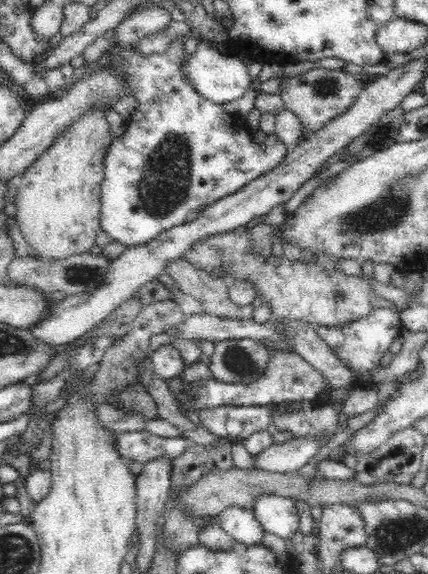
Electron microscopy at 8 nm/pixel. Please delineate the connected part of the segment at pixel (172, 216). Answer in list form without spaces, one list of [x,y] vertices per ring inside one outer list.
[[[177,36],[177,40],[169,46],[167,52],[151,54],[151,56],[127,55],[124,59],[115,59],[114,62],[110,63],[111,67],[119,67],[119,69],[123,69],[127,73],[125,92],[134,94],[138,102],[134,114],[130,116],[131,120],[129,120],[129,124],[126,125],[126,130],[119,136],[114,134],[109,146],[106,148],[103,159],[104,177],[100,186],[100,226],[103,232],[106,232],[107,236],[111,238],[112,242],[119,242],[125,248],[147,244],[153,238],[157,238],[161,232],[185,224],[190,212],[197,210],[200,206],[205,208],[205,206],[210,205],[212,202],[237,192],[237,190],[245,186],[245,183],[255,180],[265,171],[276,167],[289,151],[280,140],[277,140],[274,133],[268,134],[269,138],[266,145],[257,145],[251,135],[252,131],[249,129],[249,125],[244,118],[225,111],[223,105],[207,100],[207,98],[187,86],[185,83],[187,77],[183,77],[180,71],[180,62],[183,56],[183,45],[180,41],[182,38],[183,36]]]

